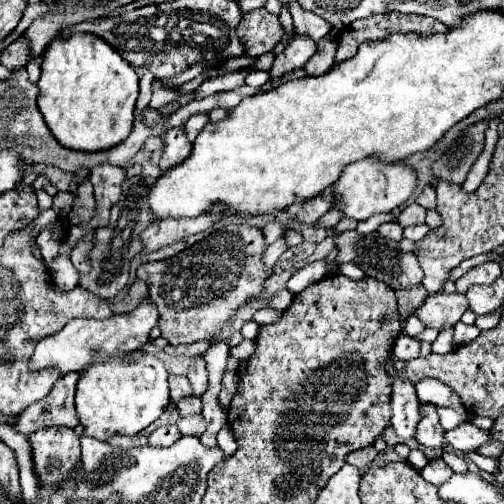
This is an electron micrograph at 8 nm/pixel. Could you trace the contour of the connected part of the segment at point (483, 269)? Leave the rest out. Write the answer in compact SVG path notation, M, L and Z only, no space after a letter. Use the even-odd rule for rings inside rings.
M486 262L480 266L474 266L466 276L456 280L456 292L466 292L474 284L492 284L500 276L500 264L498 262Z

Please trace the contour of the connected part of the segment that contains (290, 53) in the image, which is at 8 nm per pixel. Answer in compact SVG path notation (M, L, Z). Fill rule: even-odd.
M294 36L294 40L284 48L284 52L276 54L276 60L270 68L270 80L280 80L282 76L304 68L304 64L316 52L316 44L308 36Z

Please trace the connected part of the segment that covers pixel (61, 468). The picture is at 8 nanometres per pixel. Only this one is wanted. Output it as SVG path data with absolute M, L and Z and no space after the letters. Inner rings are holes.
M50 426L28 436L34 474L48 488L62 488L80 462L80 438L72 428Z

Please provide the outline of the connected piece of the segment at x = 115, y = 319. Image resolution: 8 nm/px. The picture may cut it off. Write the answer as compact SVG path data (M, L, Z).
M146 296L142 304L124 316L112 316L108 320L70 320L58 334L52 334L36 344L36 350L30 358L30 370L38 372L44 368L56 368L60 374L80 372L94 362L94 354L102 358L126 356L134 350L140 350L150 340L150 330L158 324L158 310Z

